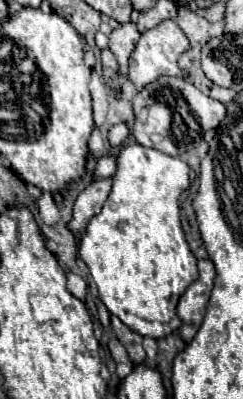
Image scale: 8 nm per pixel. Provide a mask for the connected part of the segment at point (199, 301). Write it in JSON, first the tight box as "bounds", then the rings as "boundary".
{"bounds":[177,257,217,343],"boundary":[[[209,257],[207,259],[199,259],[199,279],[195,283],[191,283],[187,287],[187,291],[179,299],[177,313],[179,313],[179,317],[183,321],[181,337],[187,343],[195,337],[195,333],[201,327],[205,305],[209,301],[215,277],[217,277],[217,271],[213,267],[213,261]]]}

